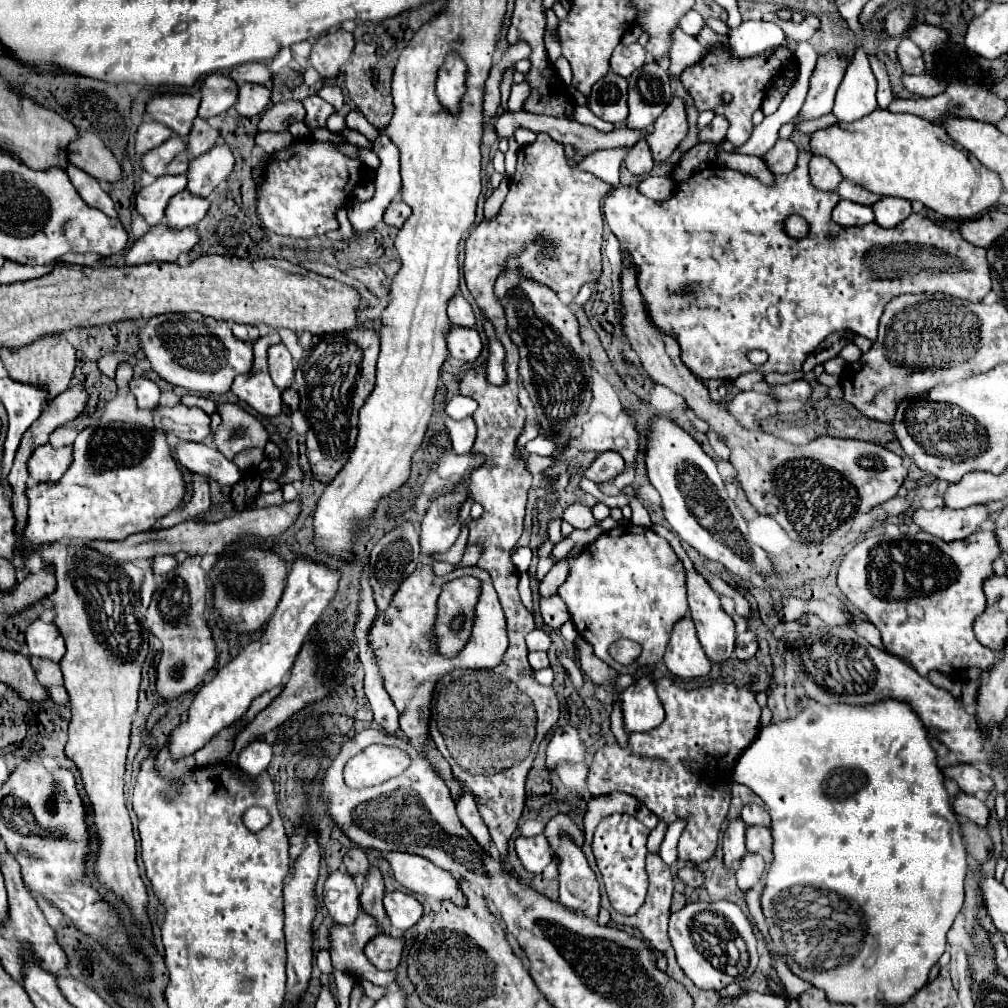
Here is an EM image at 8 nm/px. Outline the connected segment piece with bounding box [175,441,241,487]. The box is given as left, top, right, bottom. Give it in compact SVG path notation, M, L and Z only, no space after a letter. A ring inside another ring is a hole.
M179 441L179 445L175 447L175 457L185 469L213 477L223 487L233 487L241 479L239 467L205 443Z

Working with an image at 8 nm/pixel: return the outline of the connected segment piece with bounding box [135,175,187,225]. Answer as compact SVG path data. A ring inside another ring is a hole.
M175 175L175 177L159 177L155 179L151 185L143 187L137 195L135 195L135 209L139 215L143 215L143 219L149 225L157 225L163 223L163 211L169 203L169 199L173 195L177 195L179 191L183 191L187 185L187 177L185 175Z

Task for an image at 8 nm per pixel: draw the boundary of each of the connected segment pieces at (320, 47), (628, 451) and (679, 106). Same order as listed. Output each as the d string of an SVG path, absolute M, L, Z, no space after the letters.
M345 29L329 31L321 35L319 41L313 45L309 61L319 71L321 77L325 79L337 77L341 63L345 63L351 57L353 47L355 47L355 41L351 33L347 33Z
M621 411L617 417L595 413L591 421L583 425L581 437L571 445L579 445L583 451L615 451L625 459L625 465L633 465L639 445L637 429L629 419L629 413Z
M673 97L673 101L655 121L653 131L647 135L647 143L657 163L669 159L669 155L677 149L677 145L687 137L687 127L689 125L687 125L685 101L681 97Z

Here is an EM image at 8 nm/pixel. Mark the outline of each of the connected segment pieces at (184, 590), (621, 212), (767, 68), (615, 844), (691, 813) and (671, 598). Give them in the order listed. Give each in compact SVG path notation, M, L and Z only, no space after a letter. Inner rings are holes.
M201 557L185 559L183 565L173 569L169 577L157 587L145 615L151 633L163 643L163 655L157 667L157 693L161 695L161 701L193 691L203 683L207 671L215 667L215 641L211 627L205 621L207 585L199 563Z
M799 151L797 167L791 173L787 173L787 175L777 175L777 179L775 179L775 183L771 187L765 185L765 183L761 183L753 175L745 175L745 173L739 173L739 171L733 171L733 169L727 169L727 167L711 167L711 169L695 171L689 179L679 181L677 187L675 187L675 193L667 201L653 201L653 199L641 195L641 191L639 191L637 186L621 186L613 189L604 200L603 213L605 220L609 223L611 231L619 237L621 251L629 255L631 265L637 269L637 287L639 287L639 291L643 295L643 303L645 303L645 309L647 309L647 315L649 315L651 323L657 329L661 329L663 333L667 333L667 335L671 335L673 339L679 341L681 361L703 383L707 383L709 379L737 379L741 373L757 371L759 367L747 363L747 351L749 349L763 349L763 351L767 351L769 359L763 365L763 373L769 373L769 371L791 373L791 371L799 371L801 365L803 365L803 361L831 333L845 331L849 335L851 333L853 335L863 335L863 337L875 341L877 323L879 323L879 317L883 313L883 307L893 297L903 295L903 293L947 293L947 295L953 295L953 297L959 297L959 299L977 303L977 301L983 301L983 297L991 291L989 263L987 263L985 249L967 243L961 237L959 231L949 231L949 229L933 223L929 217L925 217L921 213L909 215L909 219L905 219L903 223L899 223L893 229L883 229L877 223L869 223L865 227L853 227L853 229L835 227L827 219L827 215L831 213L831 207L835 207L835 203L839 201L839 193L837 191L821 191L821 189L813 187L813 183L809 179L809 167L807 167L809 165L809 159L811 159L811 153ZM789 215L801 215L809 223L809 235L807 237L793 239L793 237L789 237L785 233L785 219Z
M715 47L699 63L685 69L681 73L681 81L689 91L689 95L695 99L695 107L699 111L711 109L715 111L715 115L725 115L729 119L731 127L729 127L727 139L735 147L741 147L751 135L753 113L761 107L767 91L773 87L779 75L791 67L795 67L795 61L787 51L779 51L779 55L773 55L773 51L765 51L749 59L739 59L733 55L729 47ZM723 93L731 95L731 103L721 101Z
M611 815L599 823L593 837L593 855L597 869L601 871L611 907L623 915L635 915L643 905L648 890L648 876L645 873L645 855L647 855L647 835L649 829L635 821L631 815Z
M669 677L653 679L653 683L665 709L665 721L651 731L631 733L625 749L617 743L601 747L591 763L587 791L593 797L609 791L625 791L641 799L667 823L687 819L687 827L679 837L679 859L697 865L711 859L715 853L721 823L727 819L731 801L727 791L719 791L719 781L727 779L735 759L739 759L739 753L743 753L757 737L761 727L761 707L755 701L755 693L747 687L717 683L685 691ZM691 755L695 755L695 761L701 763L699 775L691 773L683 765ZM655 757L663 757L665 763L659 763ZM703 779L709 783L703 783Z
M619 525L611 531L601 533L593 543L589 543L579 557L569 559L569 577L559 587L561 599L567 603L571 613L571 621L575 617L577 633L589 641L595 649L595 655L609 663L617 673L637 673L647 665L655 665L663 659L667 639L671 635L671 627L675 619L681 619L687 611L687 589L685 589L685 569L683 563L677 559L671 545L659 537L655 531L635 525ZM617 639L631 639L643 647L641 657L631 665L619 665L609 655L609 645Z

